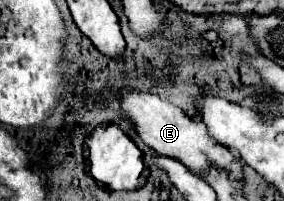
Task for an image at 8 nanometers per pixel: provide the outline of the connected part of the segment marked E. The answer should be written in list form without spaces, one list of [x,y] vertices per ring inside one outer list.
[[[123,91],[121,95],[123,95],[123,99],[121,99],[123,113],[127,113],[133,119],[139,137],[149,147],[153,147],[159,155],[175,157],[177,161],[181,161],[187,169],[191,169],[197,175],[205,173],[209,167],[217,165],[219,169],[227,171],[231,181],[243,179],[241,161],[225,145],[221,145],[207,133],[207,127],[203,125],[203,121],[187,117],[179,107],[175,107],[169,101],[163,101],[159,95],[151,95],[145,91]]]

